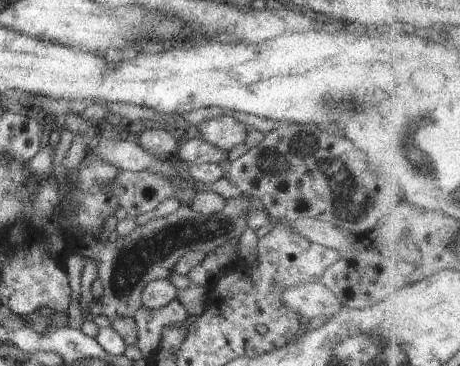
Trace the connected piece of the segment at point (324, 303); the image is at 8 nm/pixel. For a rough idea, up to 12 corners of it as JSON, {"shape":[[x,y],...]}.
{"shape":[[321,282],[298,283],[282,303],[308,320],[332,318],[342,301]]}

